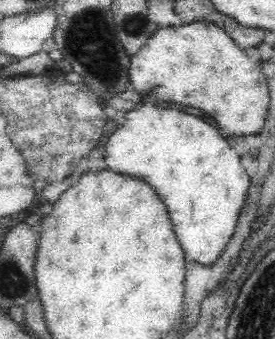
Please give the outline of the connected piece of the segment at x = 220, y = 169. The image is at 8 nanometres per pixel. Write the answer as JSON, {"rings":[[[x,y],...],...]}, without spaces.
{"rings":[[[151,98],[137,99],[122,114],[124,124],[116,126],[104,144],[104,156],[108,169],[135,177],[153,186],[165,208],[168,209],[174,232],[182,245],[186,262],[212,264],[224,250],[243,207],[251,178],[240,163],[238,155],[215,125],[203,117],[179,110],[175,102]]]}

